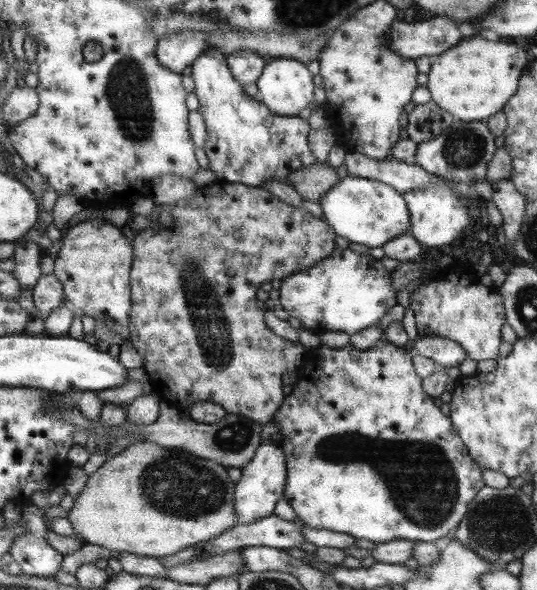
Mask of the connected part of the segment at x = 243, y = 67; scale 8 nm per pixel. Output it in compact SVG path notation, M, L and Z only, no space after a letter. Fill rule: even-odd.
M253 50L232 51L226 55L226 59L229 61L235 80L243 88L251 83L257 83L263 71L266 70L263 56Z

